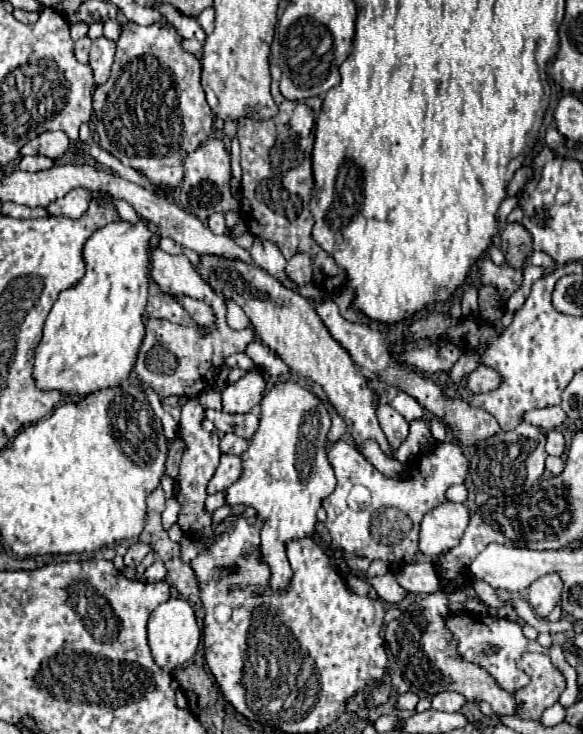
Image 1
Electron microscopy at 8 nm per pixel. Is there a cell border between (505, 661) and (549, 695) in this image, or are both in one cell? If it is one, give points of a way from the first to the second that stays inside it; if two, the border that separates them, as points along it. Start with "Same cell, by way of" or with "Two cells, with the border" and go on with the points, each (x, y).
Two cells, with the border (514, 694), (522, 686), (527, 686), (530, 683), (530, 677), (516, 666), (516, 662), (521, 658), (521, 655), (527, 651), (547, 653)

